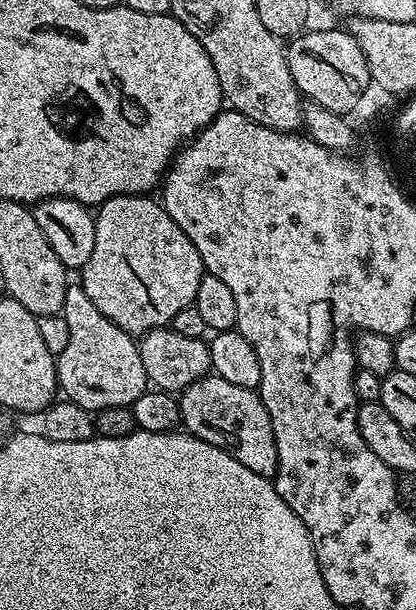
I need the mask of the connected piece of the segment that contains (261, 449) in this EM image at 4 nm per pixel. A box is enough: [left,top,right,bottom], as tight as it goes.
[177,375,279,479]

